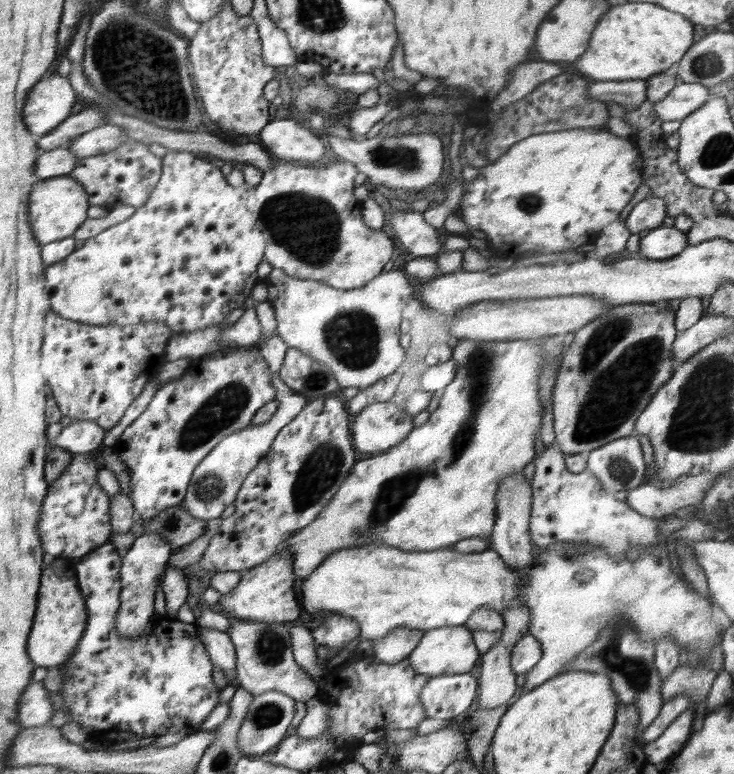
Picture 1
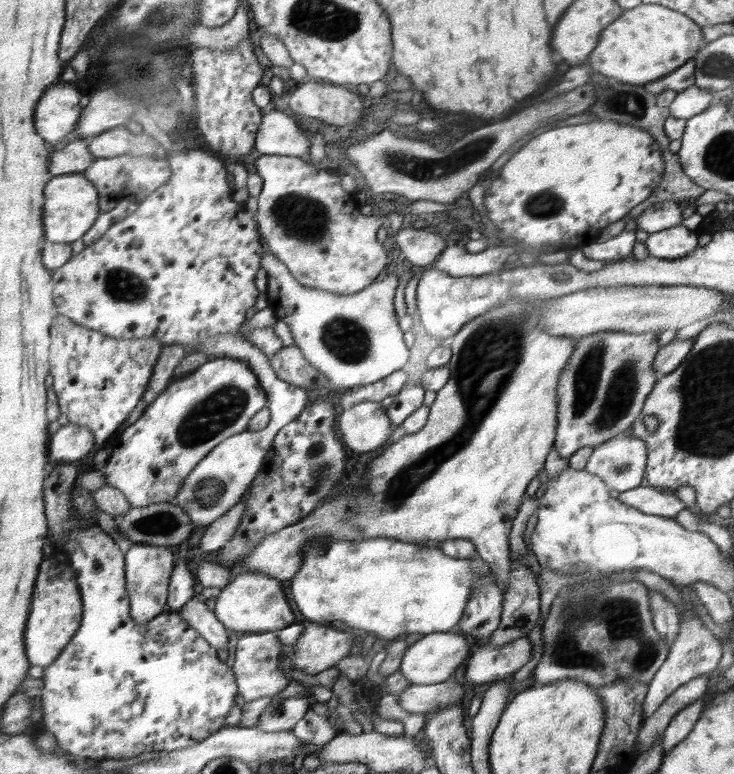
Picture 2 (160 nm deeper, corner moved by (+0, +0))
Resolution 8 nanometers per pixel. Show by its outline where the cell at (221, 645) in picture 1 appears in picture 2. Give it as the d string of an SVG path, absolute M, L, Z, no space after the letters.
M190 599L179 611L179 615L195 628L214 647L224 648L230 640L230 632L211 609L210 602Z

